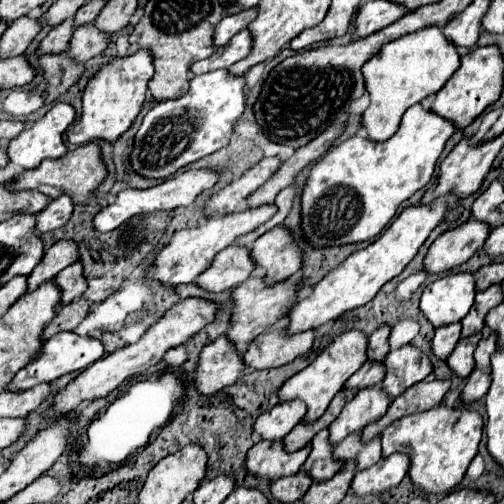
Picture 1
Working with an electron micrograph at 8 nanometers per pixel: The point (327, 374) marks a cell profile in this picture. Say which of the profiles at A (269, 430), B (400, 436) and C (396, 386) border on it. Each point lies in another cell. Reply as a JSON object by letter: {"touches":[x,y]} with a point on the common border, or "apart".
{"A":{"touches":[301,401]},"B":"apart","C":"apart"}

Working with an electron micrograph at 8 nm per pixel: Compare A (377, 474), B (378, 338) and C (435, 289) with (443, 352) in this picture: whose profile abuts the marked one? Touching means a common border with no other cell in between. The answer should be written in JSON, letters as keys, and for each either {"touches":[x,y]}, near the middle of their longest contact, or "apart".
{"A":"apart","B":"apart","C":{"touches":[447,324]}}

